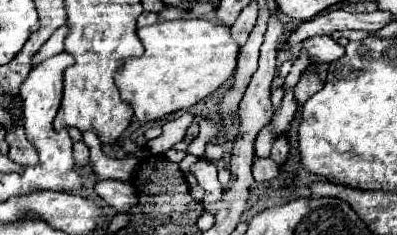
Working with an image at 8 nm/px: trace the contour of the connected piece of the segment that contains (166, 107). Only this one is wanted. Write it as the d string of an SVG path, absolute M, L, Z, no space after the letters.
M196 20L156 22L138 30L144 54L128 58L115 74L114 80L120 96L132 106L140 122L154 122L176 110L186 110L218 90L234 72L238 46L230 36L230 28Z

